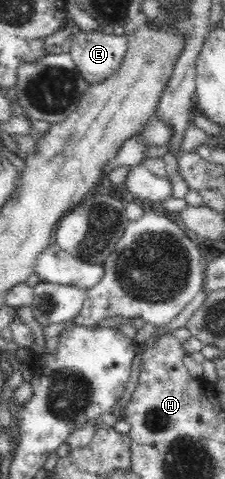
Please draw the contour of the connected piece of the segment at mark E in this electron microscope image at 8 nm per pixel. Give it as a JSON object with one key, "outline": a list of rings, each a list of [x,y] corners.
{"outline":[[[82,30],[72,37],[67,45],[67,50],[71,53],[77,69],[79,69],[83,78],[90,83],[101,82],[111,76],[113,72],[119,70],[125,54],[127,54],[127,48],[129,48],[129,39],[127,39],[125,32],[121,35],[103,34],[99,30]]]}

